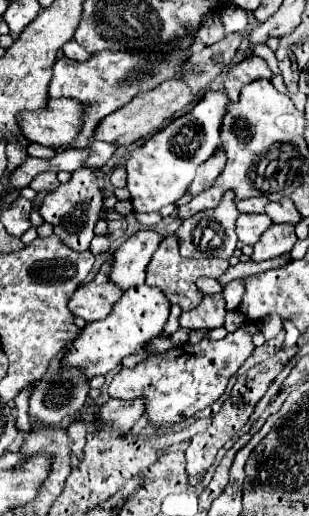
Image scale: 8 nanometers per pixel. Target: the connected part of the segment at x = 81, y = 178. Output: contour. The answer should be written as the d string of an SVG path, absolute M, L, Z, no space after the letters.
M82 167L72 173L72 179L68 183L60 185L56 191L44 197L40 215L44 217L44 221L54 225L54 233L62 239L64 245L68 245L74 251L86 251L94 237L94 225L100 219L100 209L102 209L102 191L98 187L96 169Z

